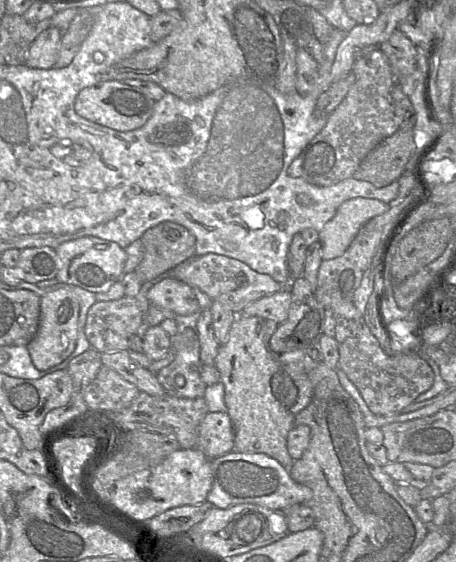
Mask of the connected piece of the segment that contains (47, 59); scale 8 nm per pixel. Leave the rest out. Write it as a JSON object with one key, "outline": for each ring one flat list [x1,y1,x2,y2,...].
{"outline":[[53,26,42,31,30,45,25,65,37,69,54,67,58,59,62,33]]}

